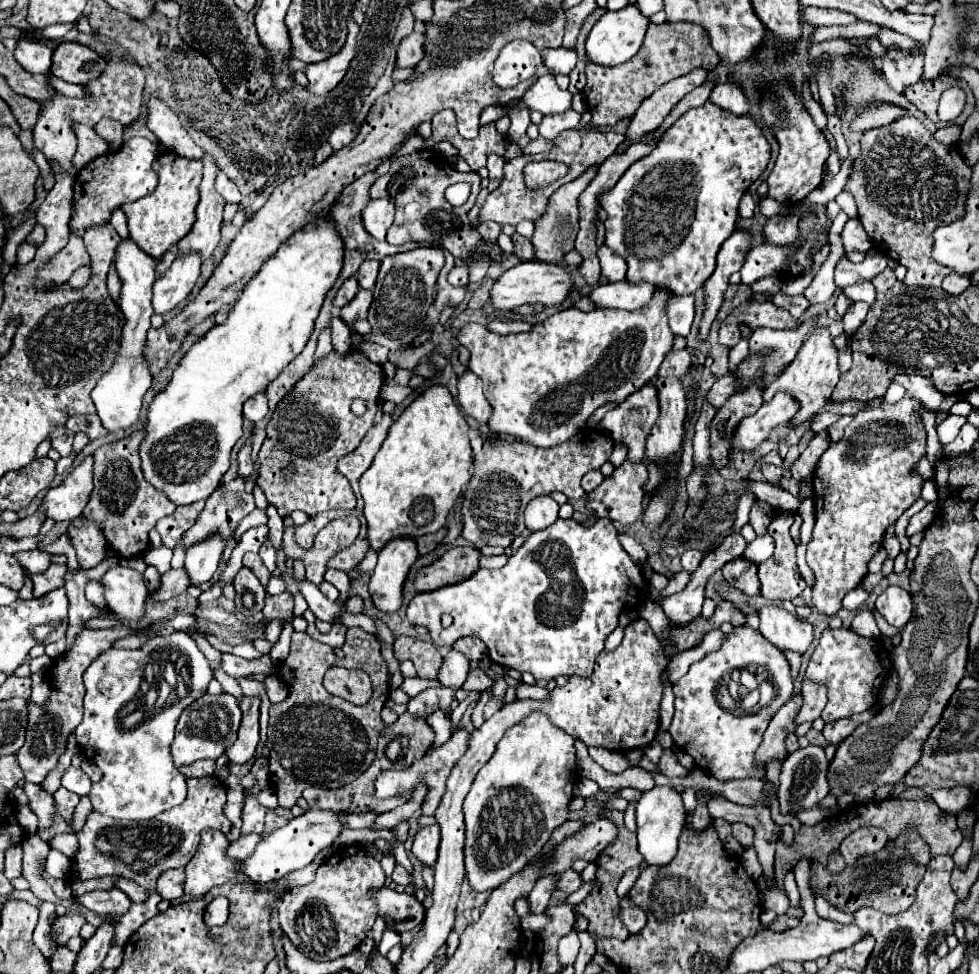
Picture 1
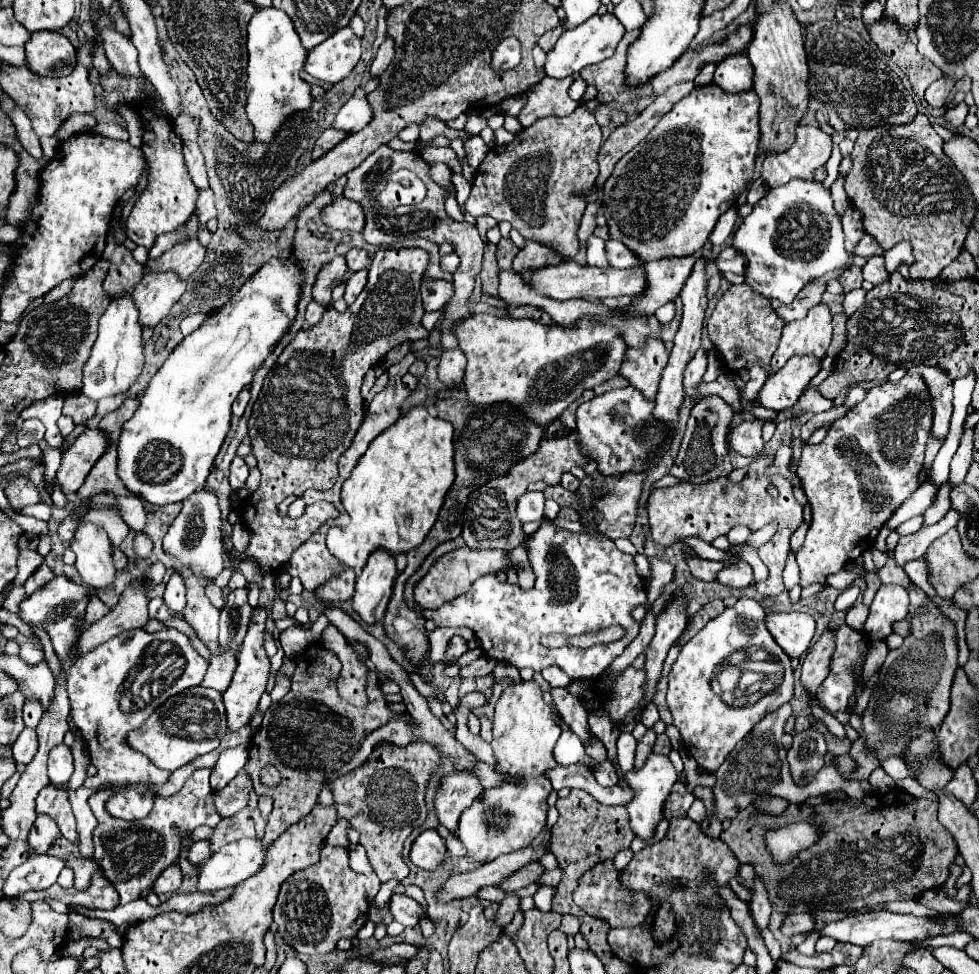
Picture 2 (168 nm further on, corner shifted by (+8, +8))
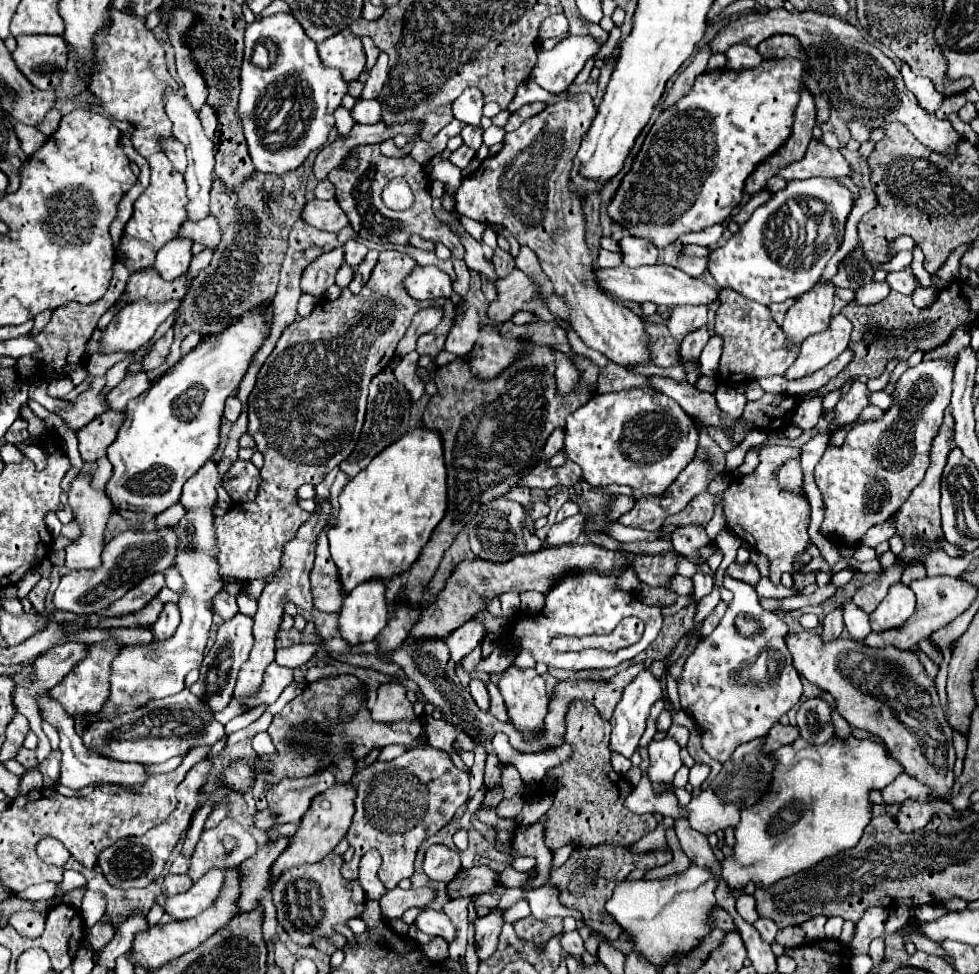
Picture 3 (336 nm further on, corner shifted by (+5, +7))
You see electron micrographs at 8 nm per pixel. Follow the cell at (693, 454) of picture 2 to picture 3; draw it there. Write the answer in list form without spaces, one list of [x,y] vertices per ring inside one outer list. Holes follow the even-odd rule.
[[[698,449],[696,459],[680,473],[680,477],[666,489],[664,495],[660,495],[660,497],[646,497],[646,499],[636,501],[634,509],[620,517],[620,523],[626,525],[626,527],[644,529],[644,531],[658,531],[658,529],[662,529],[666,517],[670,517],[670,515],[674,515],[674,513],[680,513],[680,511],[690,503],[690,499],[692,499],[696,493],[708,491],[708,485],[710,485],[710,481],[712,481],[710,475],[712,475],[712,465],[704,459],[702,449]]]

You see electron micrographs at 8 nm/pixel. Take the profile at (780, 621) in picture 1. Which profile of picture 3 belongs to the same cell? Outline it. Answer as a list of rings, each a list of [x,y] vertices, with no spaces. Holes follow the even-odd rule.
[[[812,631],[788,635],[786,643],[794,657],[796,671],[810,683],[828,691],[836,699],[840,715],[852,727],[878,735],[890,751],[894,751],[908,775],[932,787],[934,795],[930,801],[950,793],[954,783],[952,767],[956,761],[952,729],[948,727],[936,685],[914,651],[894,647],[874,649],[852,639],[824,643],[822,637]]]

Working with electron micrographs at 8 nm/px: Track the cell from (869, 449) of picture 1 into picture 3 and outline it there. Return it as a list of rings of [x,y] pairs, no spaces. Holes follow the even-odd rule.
[[[954,359],[920,361],[910,367],[892,393],[892,407],[880,421],[858,423],[844,439],[842,447],[828,447],[814,469],[816,485],[826,503],[826,517],[820,527],[824,537],[838,537],[856,547],[864,533],[892,517],[912,489],[922,483],[930,465],[930,447],[936,437],[944,409],[952,395]]]

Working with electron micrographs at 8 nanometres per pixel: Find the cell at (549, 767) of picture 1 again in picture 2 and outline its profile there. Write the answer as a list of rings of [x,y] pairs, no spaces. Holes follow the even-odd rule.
[[[517,682],[505,688],[493,714],[495,770],[507,776],[501,786],[489,788],[477,798],[459,820],[457,836],[467,848],[471,864],[487,864],[501,854],[529,846],[547,826],[547,796],[553,792],[545,772],[557,766],[553,756],[561,728],[553,722],[549,706],[541,698],[537,682]]]

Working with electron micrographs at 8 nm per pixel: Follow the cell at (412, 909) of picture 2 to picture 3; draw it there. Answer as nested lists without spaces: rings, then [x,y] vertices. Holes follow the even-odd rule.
[[[424,909],[414,923],[420,931],[428,933],[428,935],[438,935],[444,937],[448,943],[452,943],[456,939],[456,927],[452,925],[452,921],[442,913],[442,911],[434,911],[434,909]]]

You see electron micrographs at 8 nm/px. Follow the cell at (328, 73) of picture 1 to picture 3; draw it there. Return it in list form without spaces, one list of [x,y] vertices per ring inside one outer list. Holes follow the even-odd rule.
[[[332,35],[318,45],[318,53],[324,65],[336,67],[348,83],[356,81],[364,73],[366,53],[362,41],[354,35]]]

